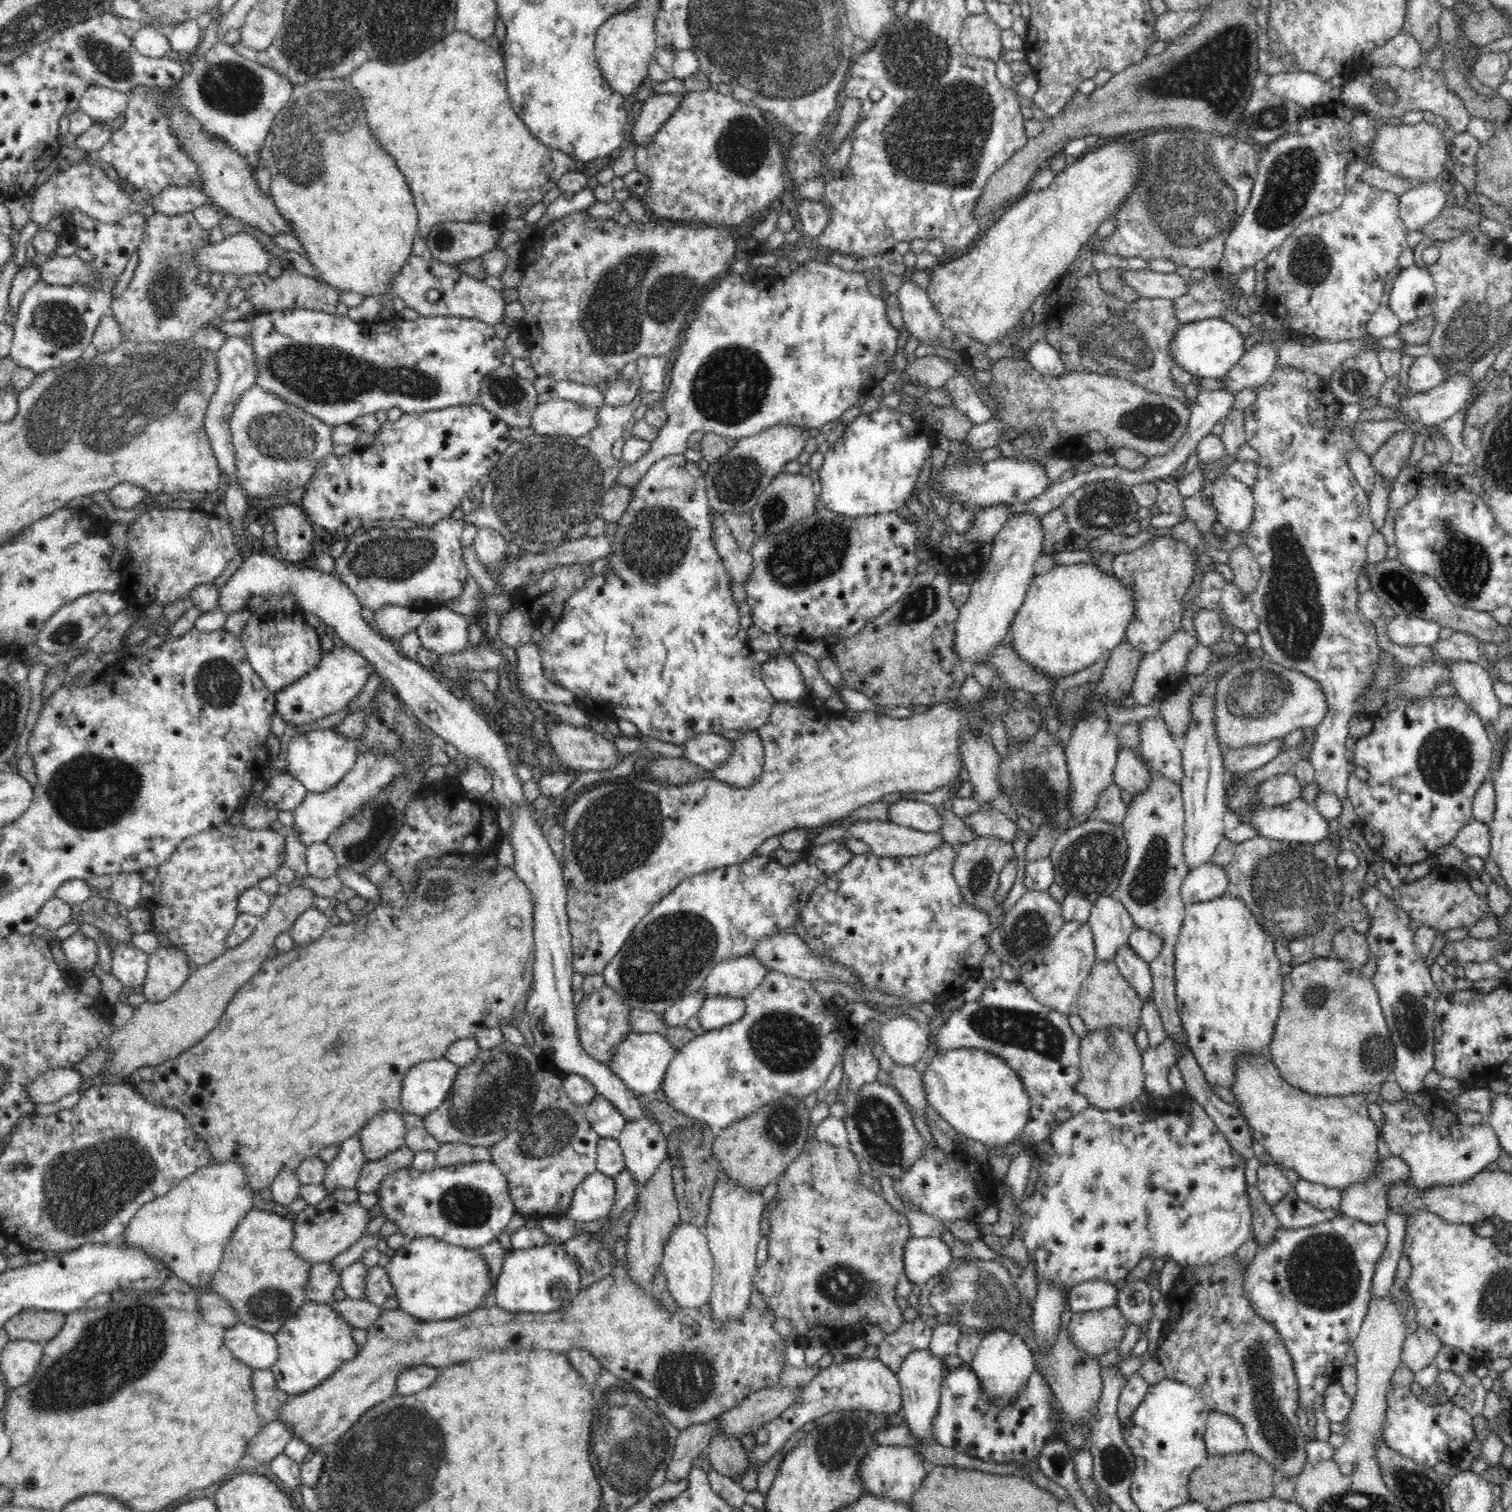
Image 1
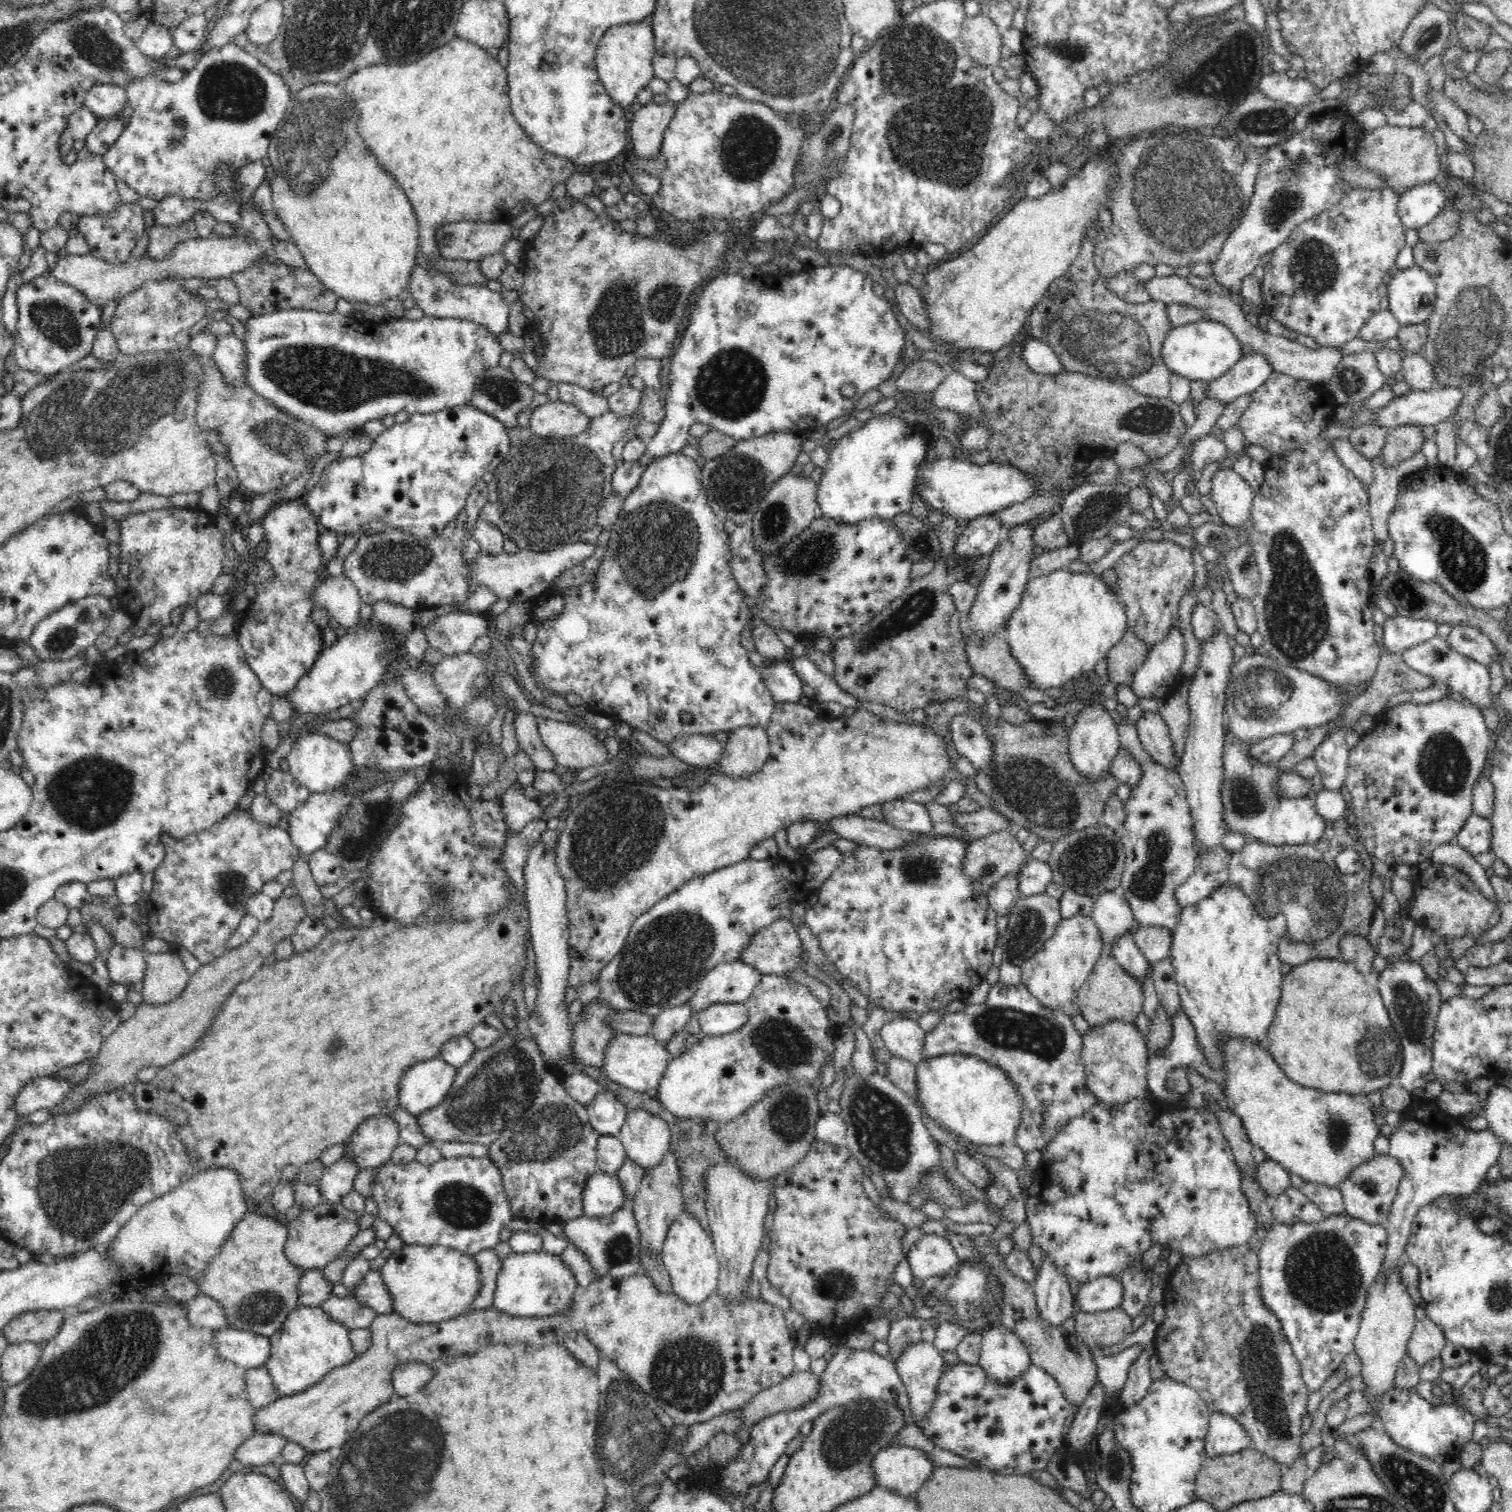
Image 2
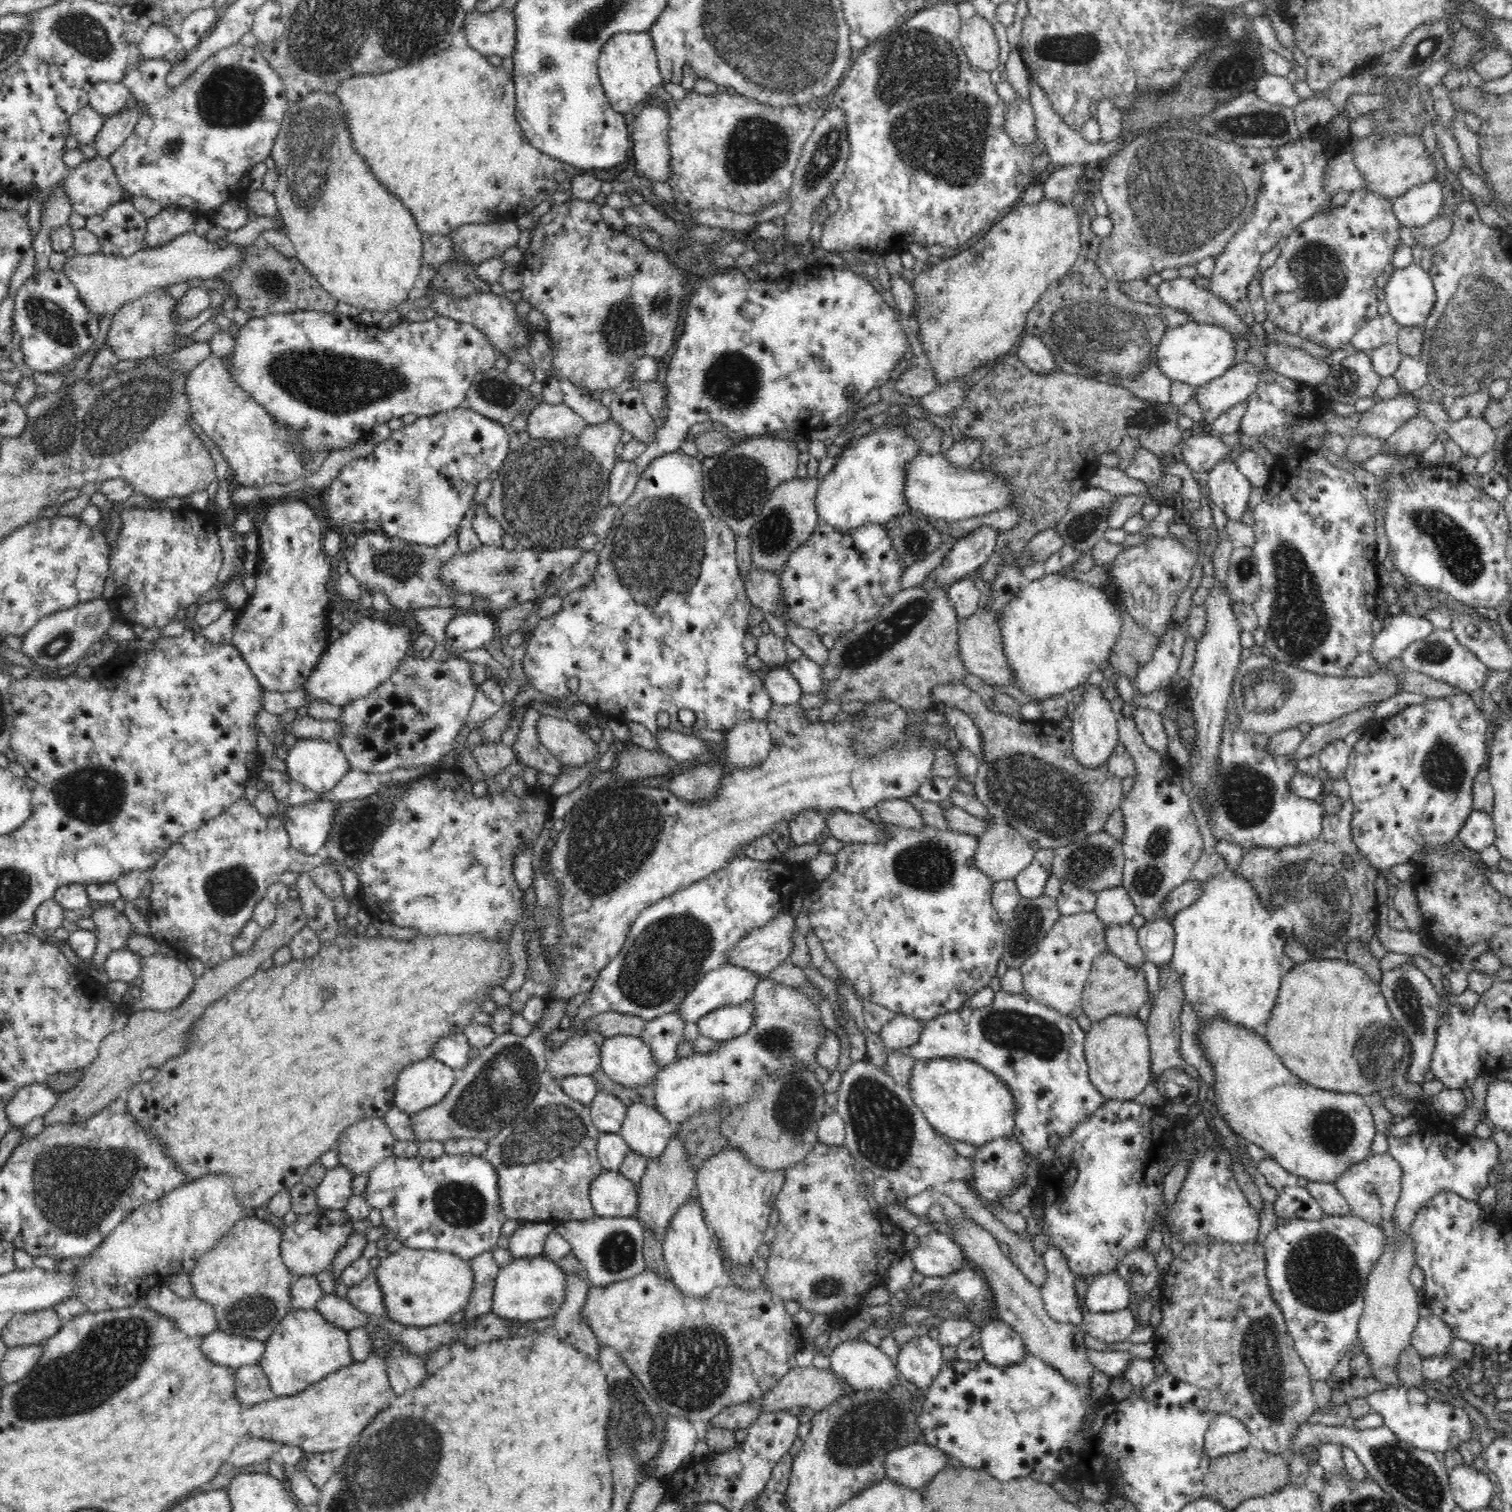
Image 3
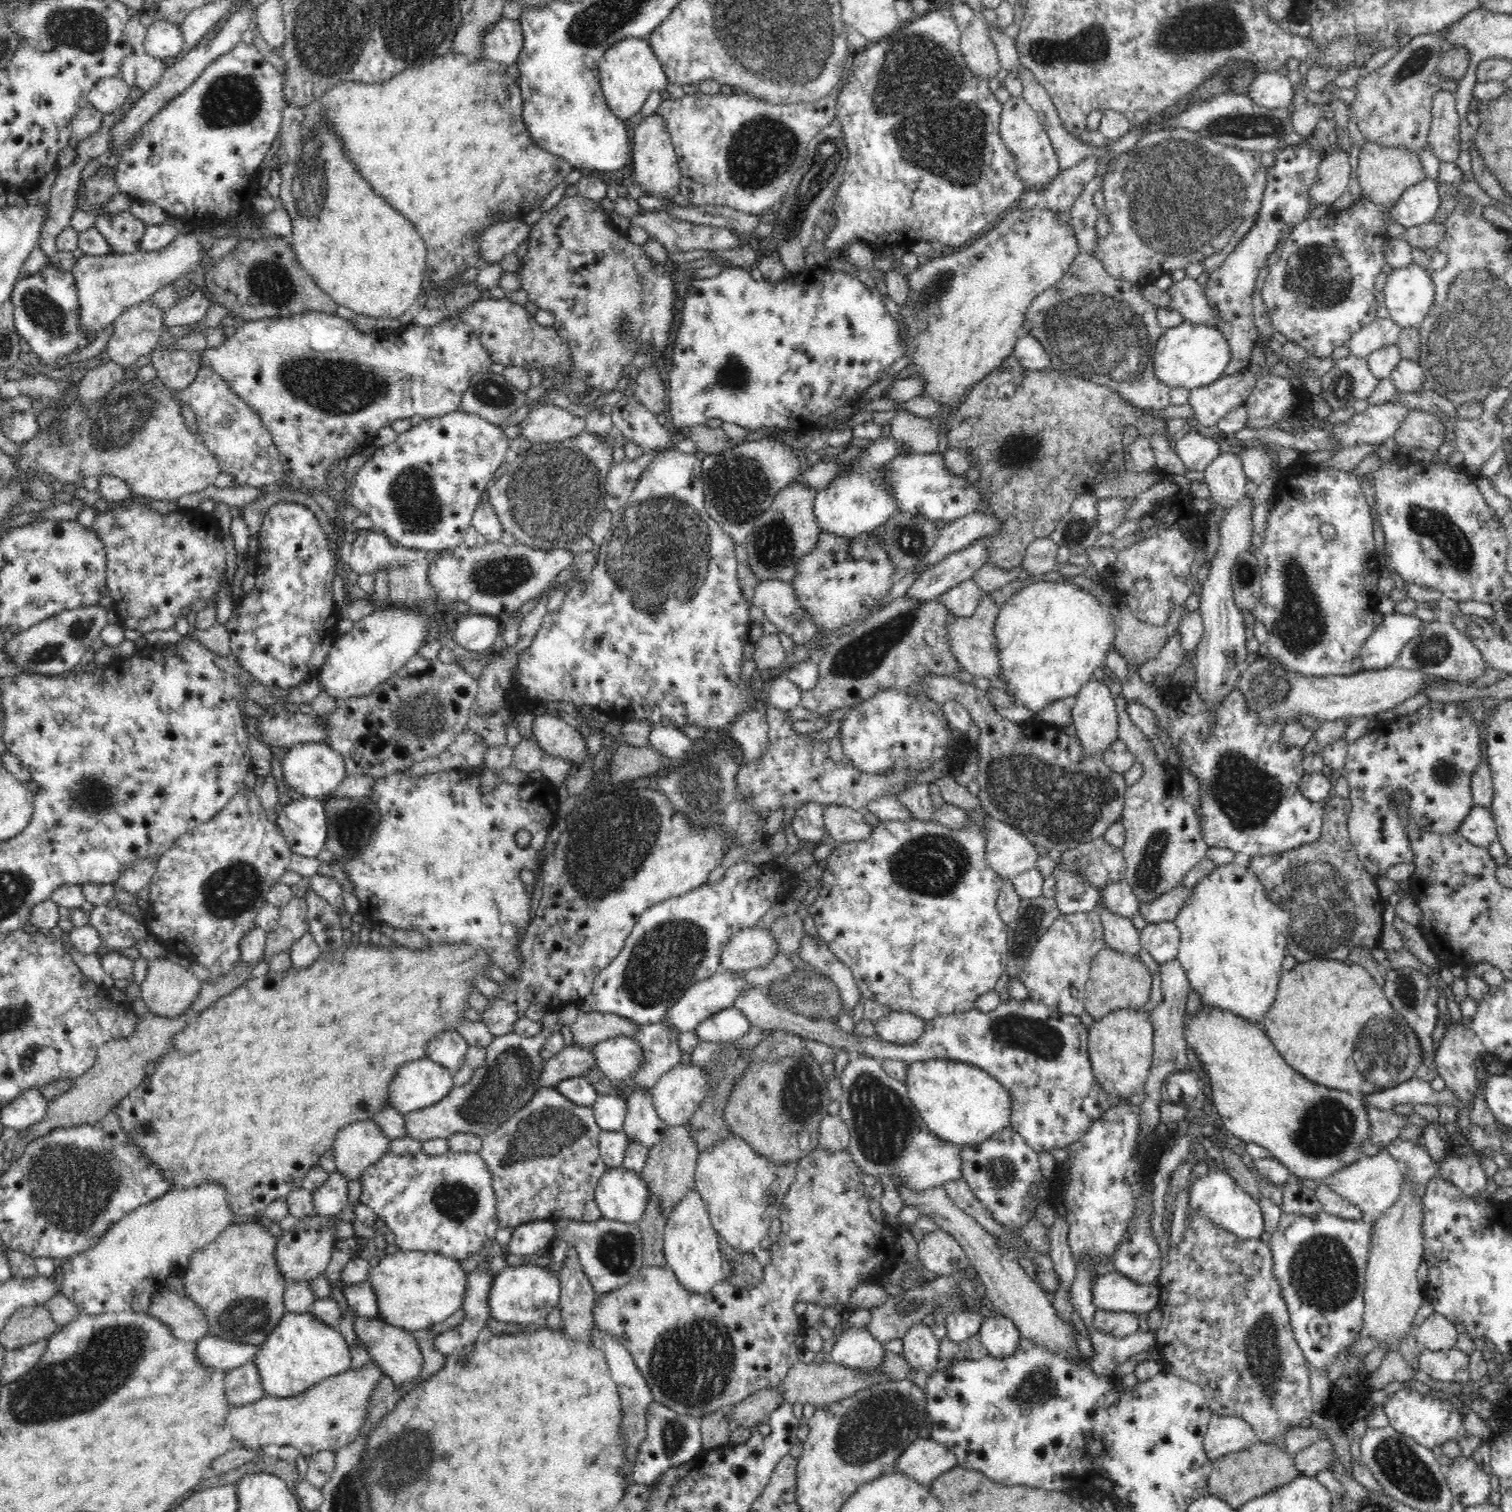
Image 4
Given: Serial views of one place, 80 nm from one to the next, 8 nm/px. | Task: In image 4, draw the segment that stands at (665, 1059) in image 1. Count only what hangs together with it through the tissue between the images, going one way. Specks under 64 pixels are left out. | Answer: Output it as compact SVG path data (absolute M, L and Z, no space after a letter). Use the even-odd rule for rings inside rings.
M617 1036L594 1046L595 1066L613 1082L624 1082L642 1068L642 1047L634 1037Z

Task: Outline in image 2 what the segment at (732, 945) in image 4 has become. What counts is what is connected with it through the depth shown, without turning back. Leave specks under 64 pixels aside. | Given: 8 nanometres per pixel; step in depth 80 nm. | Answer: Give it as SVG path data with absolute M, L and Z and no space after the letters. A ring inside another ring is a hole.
M780 918L755 934L738 959L752 965L762 975L802 970L805 949L796 930L790 919Z

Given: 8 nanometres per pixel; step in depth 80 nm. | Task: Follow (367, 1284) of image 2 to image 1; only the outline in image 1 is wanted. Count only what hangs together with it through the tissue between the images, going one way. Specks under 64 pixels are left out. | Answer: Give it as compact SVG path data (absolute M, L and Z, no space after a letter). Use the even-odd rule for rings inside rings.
M376 1265L368 1269L366 1291L364 1298L372 1301L380 1310L398 1309L400 1306L386 1267Z

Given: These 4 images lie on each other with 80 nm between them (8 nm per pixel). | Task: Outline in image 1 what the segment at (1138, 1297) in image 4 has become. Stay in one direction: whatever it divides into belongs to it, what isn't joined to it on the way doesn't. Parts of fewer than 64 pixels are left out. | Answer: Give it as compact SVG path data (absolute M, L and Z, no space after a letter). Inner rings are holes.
M1104 1280L1082 1282L1067 1293L1067 1308L1072 1313L1095 1311L1117 1304L1116 1284Z

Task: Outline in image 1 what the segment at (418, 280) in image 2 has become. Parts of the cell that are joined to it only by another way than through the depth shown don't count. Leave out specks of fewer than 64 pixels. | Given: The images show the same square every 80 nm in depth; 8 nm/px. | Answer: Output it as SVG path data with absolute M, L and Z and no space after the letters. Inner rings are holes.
M435 255L410 256L408 264L391 280L393 296L402 298L408 308L419 312L420 316L459 316L467 319L476 318L494 327L504 323L502 313L507 301L498 289L494 289L483 280L459 272L458 268L439 261ZM438 290L440 298L430 302L428 292Z

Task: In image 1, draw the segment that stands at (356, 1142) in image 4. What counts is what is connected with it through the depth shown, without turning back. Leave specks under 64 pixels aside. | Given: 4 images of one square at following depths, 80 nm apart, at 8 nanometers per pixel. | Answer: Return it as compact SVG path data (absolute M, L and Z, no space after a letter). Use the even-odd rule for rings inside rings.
M402 1109L378 1112L360 1130L358 1137L367 1162L382 1160L384 1156L404 1147L406 1123Z

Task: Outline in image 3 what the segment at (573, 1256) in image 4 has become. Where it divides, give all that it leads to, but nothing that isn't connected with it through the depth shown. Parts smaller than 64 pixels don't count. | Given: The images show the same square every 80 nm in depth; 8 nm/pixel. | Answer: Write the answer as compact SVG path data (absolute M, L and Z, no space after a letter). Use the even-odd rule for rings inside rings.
M567 1274L564 1302L554 1316L553 1333L562 1342L571 1344L588 1356L599 1354L599 1340L583 1319L583 1308L591 1285L577 1274Z

